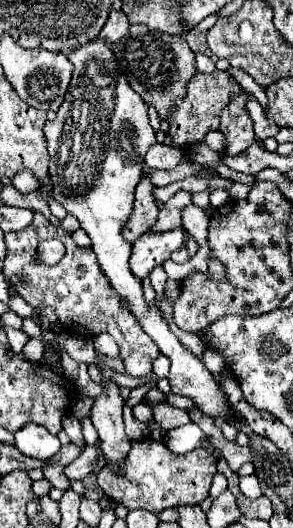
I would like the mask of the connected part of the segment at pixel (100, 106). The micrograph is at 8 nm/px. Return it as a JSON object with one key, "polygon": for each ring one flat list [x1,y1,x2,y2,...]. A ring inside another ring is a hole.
{"polygon":[[96,39,80,45,68,55,68,59,74,65,68,93,64,95,64,103,60,105,56,119,44,125,50,151,50,185,54,199,80,221,80,227,92,241,92,251,96,253,104,275,120,295,122,303,152,337,160,353,172,361,168,375,172,393,190,397,196,407,212,419,222,419,230,425,244,423,244,419,228,403,212,373,178,341,168,323,162,319,158,307,146,303,142,281,130,271,128,259,132,255,132,243,124,239,122,231,134,211,134,189,142,177,144,155,148,147,156,143,154,129,148,121,146,103,142,97,136,97,128,81,124,81,108,43]]}

